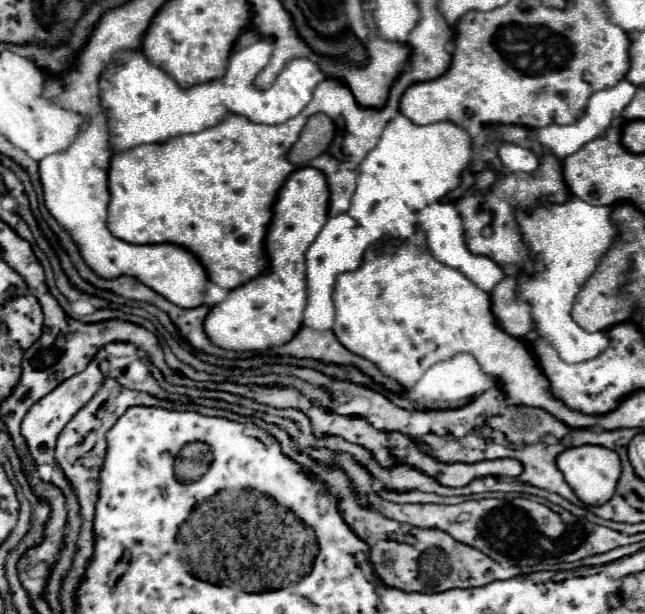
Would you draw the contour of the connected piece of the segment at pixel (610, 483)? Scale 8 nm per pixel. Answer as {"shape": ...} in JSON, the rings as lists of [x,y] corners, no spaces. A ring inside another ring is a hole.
{"shape":[[[580,446],[580,448],[564,450],[564,454],[558,456],[558,468],[564,474],[570,488],[576,492],[576,496],[588,506],[606,504],[614,496],[616,484],[622,474],[618,454],[614,450],[608,450],[602,446]]]}

